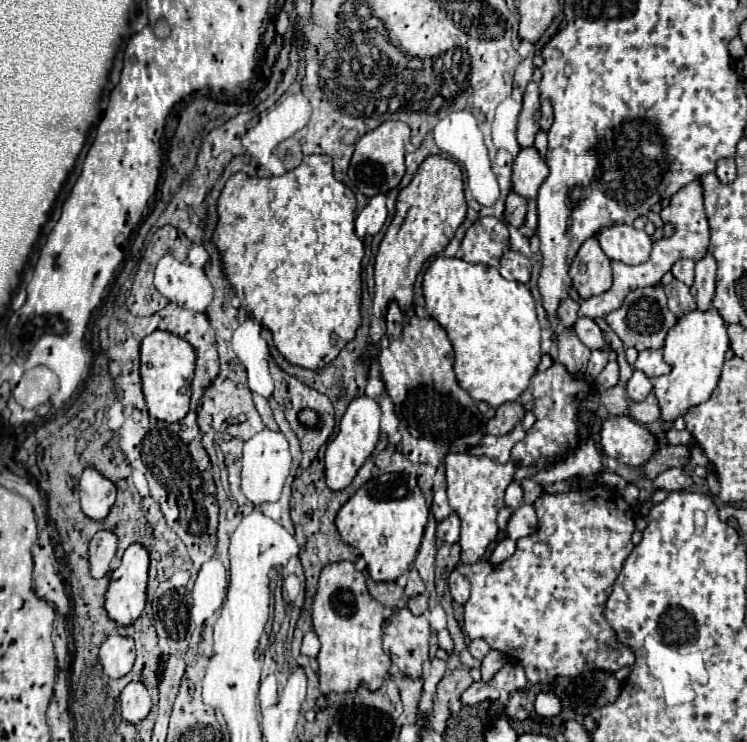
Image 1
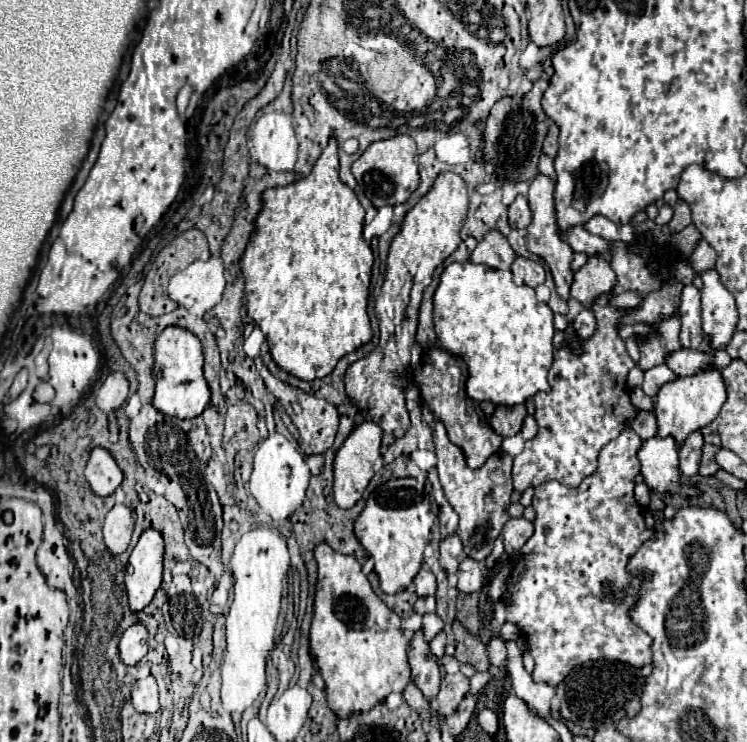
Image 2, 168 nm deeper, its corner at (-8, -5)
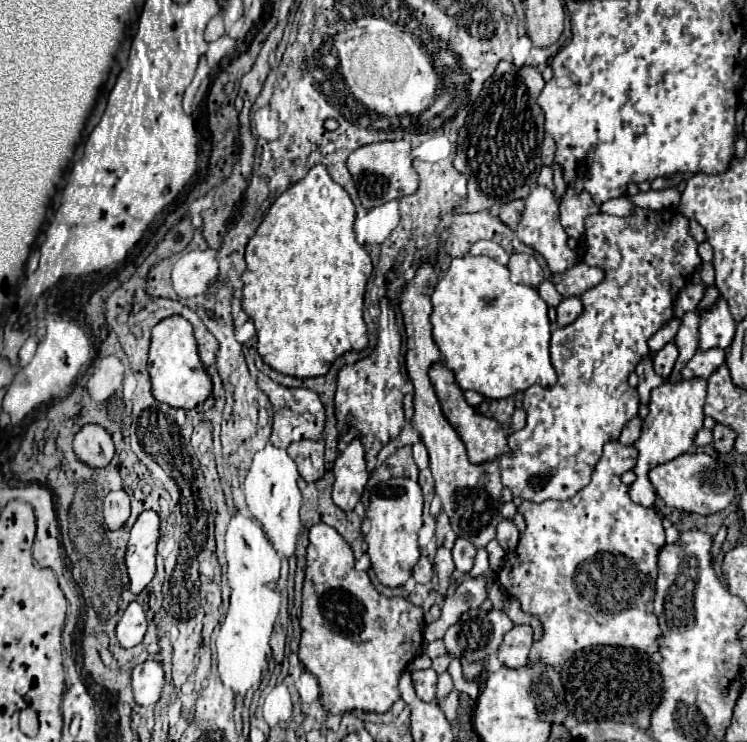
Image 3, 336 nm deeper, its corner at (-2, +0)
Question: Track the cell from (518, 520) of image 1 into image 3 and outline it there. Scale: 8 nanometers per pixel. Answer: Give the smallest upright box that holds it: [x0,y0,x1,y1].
[496,519,518,553]

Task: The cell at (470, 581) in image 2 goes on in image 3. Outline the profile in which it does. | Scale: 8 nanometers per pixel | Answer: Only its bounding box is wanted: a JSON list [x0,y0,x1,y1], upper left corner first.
[452,537,476,573]

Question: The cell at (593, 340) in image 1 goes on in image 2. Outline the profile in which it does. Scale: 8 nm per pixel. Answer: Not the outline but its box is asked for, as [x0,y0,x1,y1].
[574,308,596,340]

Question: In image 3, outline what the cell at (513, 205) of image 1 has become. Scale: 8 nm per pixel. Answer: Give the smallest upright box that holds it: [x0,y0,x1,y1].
[500,199,524,229]

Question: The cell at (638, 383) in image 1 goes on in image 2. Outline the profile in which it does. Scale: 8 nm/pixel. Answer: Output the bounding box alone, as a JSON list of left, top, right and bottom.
[642,364,674,398]

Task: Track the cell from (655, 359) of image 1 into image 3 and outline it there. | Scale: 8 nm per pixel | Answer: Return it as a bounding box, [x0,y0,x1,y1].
[682,349,726,379]

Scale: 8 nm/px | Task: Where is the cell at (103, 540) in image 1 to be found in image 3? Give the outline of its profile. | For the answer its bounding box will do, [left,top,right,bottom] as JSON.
[104,489,130,529]

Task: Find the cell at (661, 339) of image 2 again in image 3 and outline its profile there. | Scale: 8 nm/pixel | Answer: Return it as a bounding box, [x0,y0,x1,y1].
[636,357,666,405]

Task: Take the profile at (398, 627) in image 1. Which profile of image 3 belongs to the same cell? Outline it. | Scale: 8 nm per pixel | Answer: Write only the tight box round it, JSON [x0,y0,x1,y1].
[412,669,438,703]

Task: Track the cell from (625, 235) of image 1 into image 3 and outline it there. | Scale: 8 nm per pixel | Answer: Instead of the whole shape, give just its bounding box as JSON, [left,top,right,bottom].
[560,185,598,239]

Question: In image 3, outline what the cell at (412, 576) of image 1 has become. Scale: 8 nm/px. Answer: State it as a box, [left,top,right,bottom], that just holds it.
[412,555,434,583]

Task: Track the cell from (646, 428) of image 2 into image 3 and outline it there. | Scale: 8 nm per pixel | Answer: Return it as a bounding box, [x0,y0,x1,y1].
[618,417,642,445]

